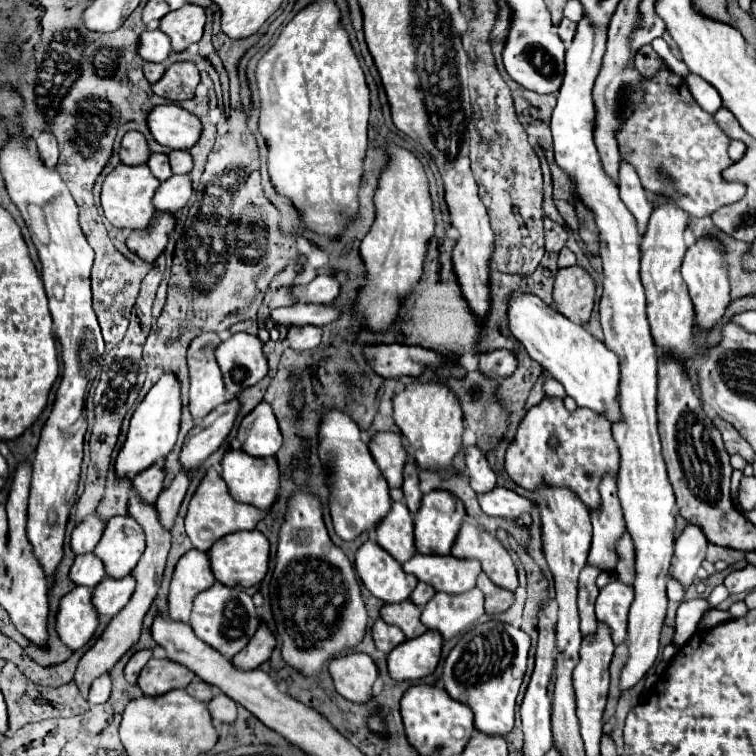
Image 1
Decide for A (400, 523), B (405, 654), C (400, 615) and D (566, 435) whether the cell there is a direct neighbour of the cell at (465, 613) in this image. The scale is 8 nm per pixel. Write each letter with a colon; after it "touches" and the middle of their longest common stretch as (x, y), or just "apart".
A: apart
B: touches (438, 632)
C: touches (420, 620)
D: apart

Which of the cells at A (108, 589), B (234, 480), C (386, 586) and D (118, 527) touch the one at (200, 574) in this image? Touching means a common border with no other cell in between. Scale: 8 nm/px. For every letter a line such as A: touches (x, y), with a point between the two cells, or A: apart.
A: apart
B: apart
C: apart
D: apart

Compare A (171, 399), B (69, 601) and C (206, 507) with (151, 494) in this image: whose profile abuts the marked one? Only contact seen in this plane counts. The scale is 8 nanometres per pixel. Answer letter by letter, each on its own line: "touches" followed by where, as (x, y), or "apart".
A: touches (145, 468)
B: apart
C: apart

